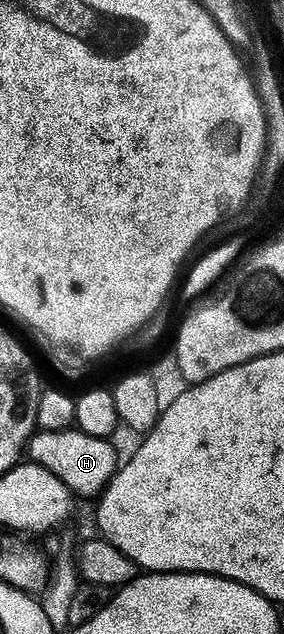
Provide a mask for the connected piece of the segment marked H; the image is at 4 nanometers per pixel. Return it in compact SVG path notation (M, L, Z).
M77 427L62 430L41 429L33 432L28 440L26 457L31 464L46 467L46 471L57 477L68 488L69 493L77 498L96 499L103 493L118 468L116 449L111 443L107 437L88 435Z

